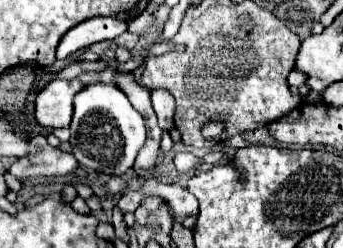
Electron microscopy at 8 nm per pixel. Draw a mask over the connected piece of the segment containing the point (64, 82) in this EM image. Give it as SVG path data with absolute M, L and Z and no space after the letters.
M54 79L36 97L36 121L44 127L70 127L74 95L84 89L76 79Z

